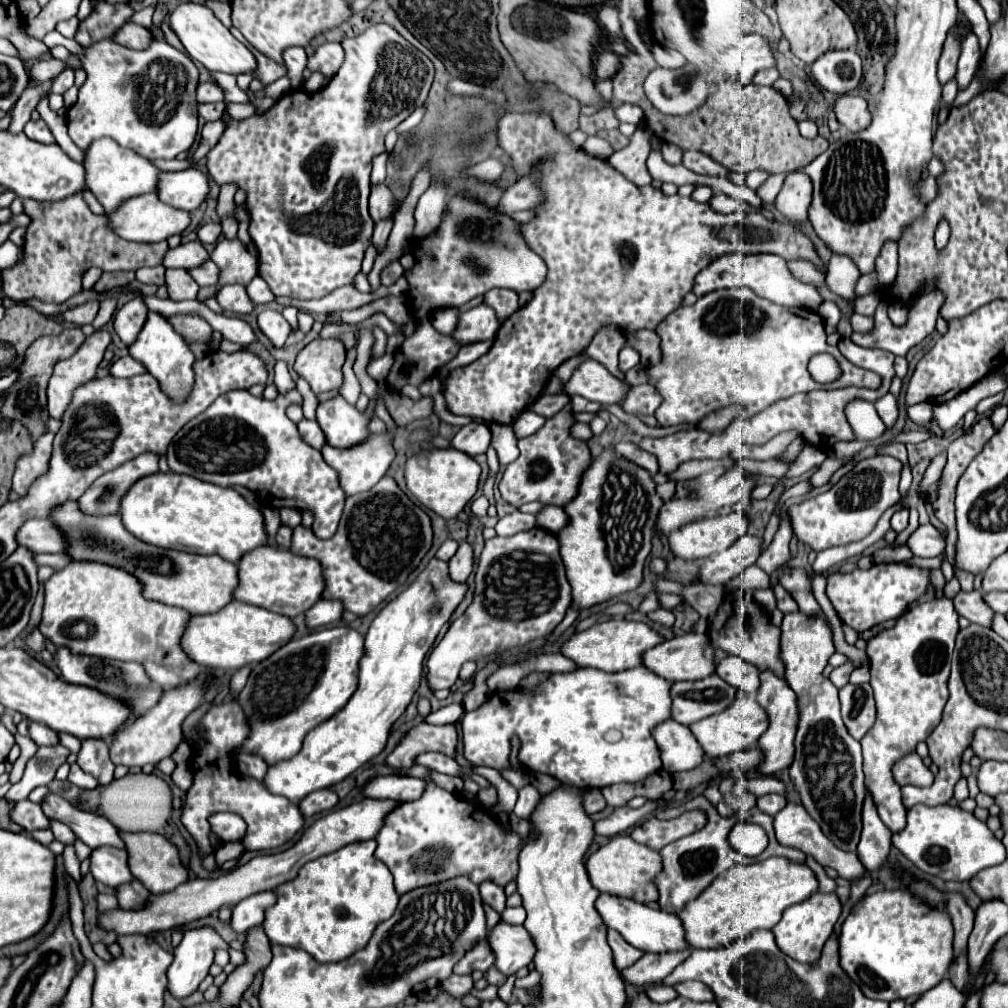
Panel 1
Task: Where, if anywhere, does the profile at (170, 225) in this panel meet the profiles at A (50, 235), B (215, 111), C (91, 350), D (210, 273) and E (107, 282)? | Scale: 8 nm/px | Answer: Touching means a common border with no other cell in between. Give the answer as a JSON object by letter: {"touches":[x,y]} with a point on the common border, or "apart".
{"A":{"touches":[129,239]},"B":"apart","C":"apart","D":"apart","E":"apart"}

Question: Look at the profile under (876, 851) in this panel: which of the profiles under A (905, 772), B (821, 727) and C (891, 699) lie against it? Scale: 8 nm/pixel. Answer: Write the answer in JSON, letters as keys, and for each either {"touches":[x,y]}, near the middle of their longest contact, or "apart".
{"A":"apart","B":{"touches":[861,820]},"C":{"touches":[878,812]}}

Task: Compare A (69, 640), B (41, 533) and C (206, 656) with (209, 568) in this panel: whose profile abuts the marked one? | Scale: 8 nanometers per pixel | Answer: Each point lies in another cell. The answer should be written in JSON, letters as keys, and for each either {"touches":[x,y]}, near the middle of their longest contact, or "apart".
{"A":{"touches":[140,581]},"B":{"touches":[63,532]},"C":{"touches":[214,612]}}

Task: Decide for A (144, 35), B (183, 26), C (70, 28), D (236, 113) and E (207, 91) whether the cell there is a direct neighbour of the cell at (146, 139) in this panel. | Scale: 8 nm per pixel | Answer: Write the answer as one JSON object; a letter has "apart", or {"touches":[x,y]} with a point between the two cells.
{"A":{"touches":[132,48]},"B":{"touches":[193,59]},"C":{"touches":[62,34]},"D":"apart","E":{"touches":[196,92]}}

